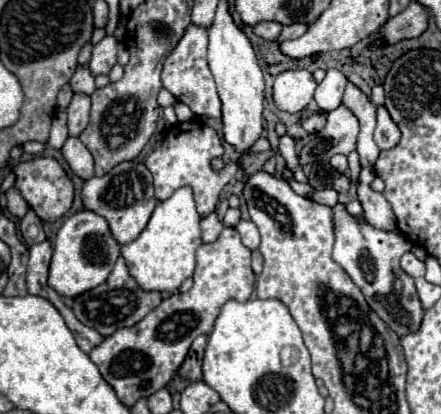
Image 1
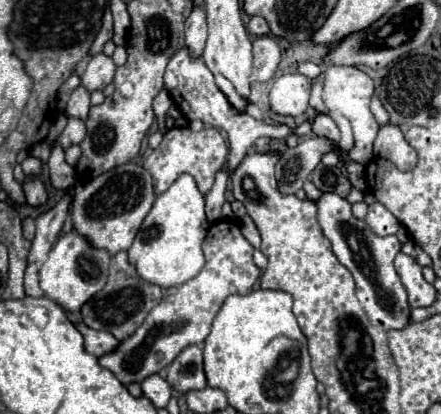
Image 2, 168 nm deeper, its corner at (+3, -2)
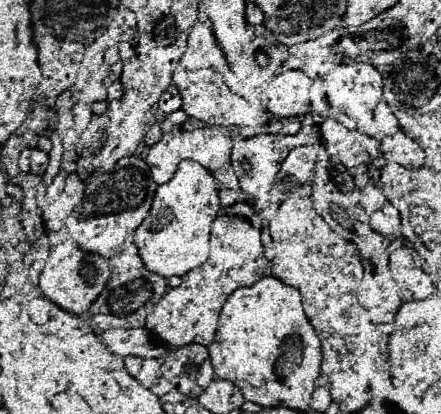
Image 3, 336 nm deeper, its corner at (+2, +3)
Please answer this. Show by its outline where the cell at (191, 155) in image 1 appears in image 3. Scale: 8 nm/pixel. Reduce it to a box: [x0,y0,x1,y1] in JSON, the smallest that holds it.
[146,125,230,185]

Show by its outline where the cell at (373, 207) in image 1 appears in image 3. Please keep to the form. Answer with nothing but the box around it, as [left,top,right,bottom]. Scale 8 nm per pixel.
[370,205,400,237]

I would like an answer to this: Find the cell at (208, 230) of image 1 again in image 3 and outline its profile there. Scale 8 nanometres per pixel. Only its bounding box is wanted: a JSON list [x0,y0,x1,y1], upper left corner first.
[172,65,258,125]

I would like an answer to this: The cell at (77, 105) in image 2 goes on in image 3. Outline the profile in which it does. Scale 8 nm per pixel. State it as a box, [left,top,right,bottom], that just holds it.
[70,103,90,133]

